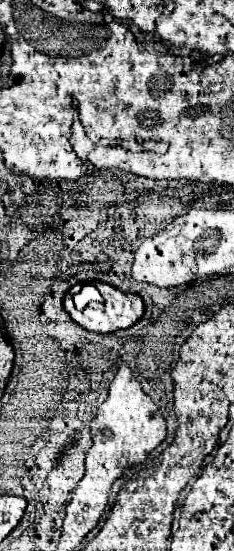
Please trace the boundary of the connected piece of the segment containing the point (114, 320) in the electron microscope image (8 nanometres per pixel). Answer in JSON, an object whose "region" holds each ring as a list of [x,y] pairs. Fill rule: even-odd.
{"region":[[[96,282],[104,304],[90,304],[78,310],[72,302],[72,292],[66,294],[64,308],[76,324],[92,332],[116,332],[134,326],[144,316],[144,302],[138,294],[126,294],[104,282]]]}

